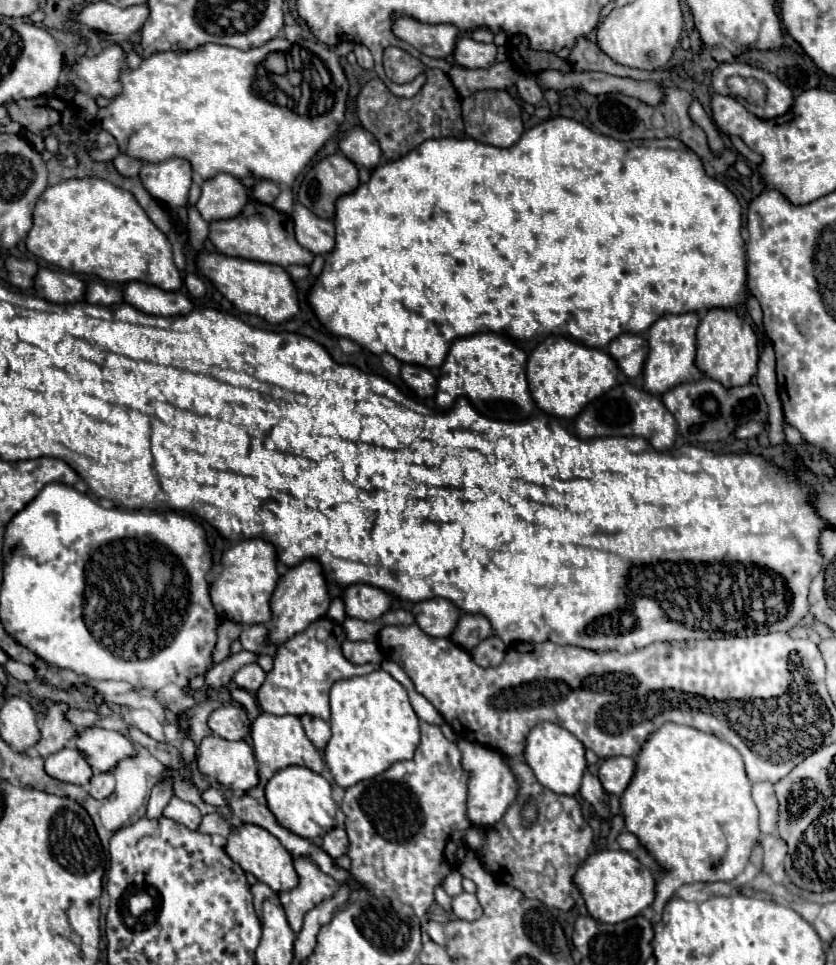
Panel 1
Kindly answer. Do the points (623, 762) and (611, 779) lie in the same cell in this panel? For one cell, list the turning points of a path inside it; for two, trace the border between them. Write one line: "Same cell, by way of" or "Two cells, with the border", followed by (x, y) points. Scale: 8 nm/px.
Same cell, by way of (613, 764)

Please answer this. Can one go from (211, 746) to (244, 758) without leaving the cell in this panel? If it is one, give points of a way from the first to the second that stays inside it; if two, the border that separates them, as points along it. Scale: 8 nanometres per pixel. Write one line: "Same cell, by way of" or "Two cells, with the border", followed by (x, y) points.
Same cell, by way of (227, 746)

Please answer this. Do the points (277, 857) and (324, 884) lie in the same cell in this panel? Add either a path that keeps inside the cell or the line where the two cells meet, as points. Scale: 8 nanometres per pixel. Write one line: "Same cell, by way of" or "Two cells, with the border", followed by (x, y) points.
Two cells, with the border (278, 893), (290, 891), (290, 889), (294, 889), (298, 885), (298, 873), (294, 869), (293, 858)

